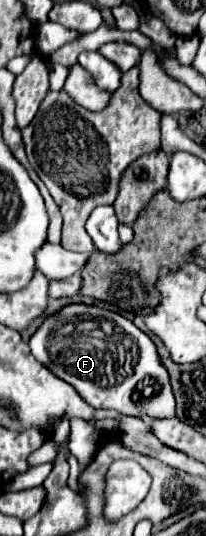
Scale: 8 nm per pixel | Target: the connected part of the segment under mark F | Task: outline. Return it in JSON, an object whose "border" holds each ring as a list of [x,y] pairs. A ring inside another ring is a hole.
{"border":[[[67,304],[65,308],[43,320],[43,324],[29,338],[29,348],[31,354],[43,366],[47,366],[53,374],[57,374],[57,378],[71,384],[79,392],[79,396],[93,408],[113,408],[129,416],[151,416],[151,418],[173,416],[175,400],[171,394],[167,370],[159,362],[155,344],[131,320],[123,318],[117,312],[111,310],[107,312],[99,306],[89,306],[89,304]]]}

